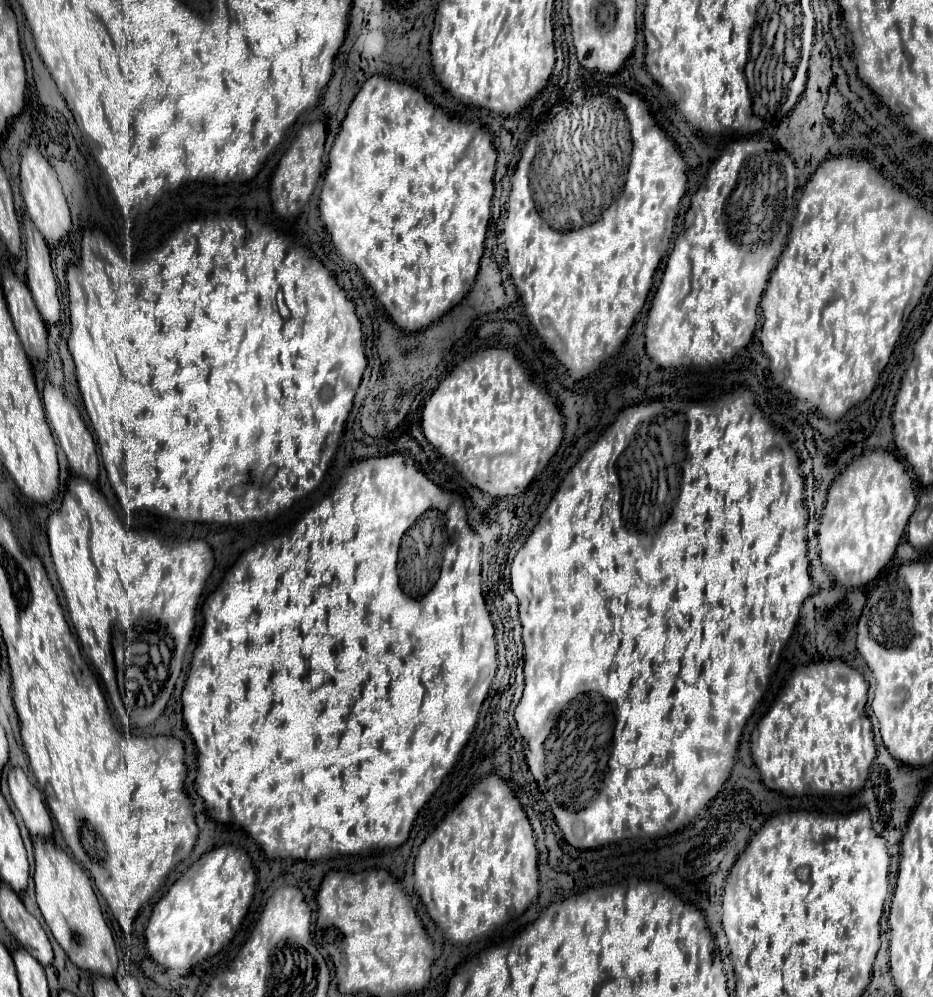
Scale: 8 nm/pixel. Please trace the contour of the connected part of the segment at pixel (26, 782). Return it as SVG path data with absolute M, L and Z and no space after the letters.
M12 768L8 774L10 796L30 832L30 836L52 838L52 818L44 804L44 794L32 784L26 772L20 768Z

